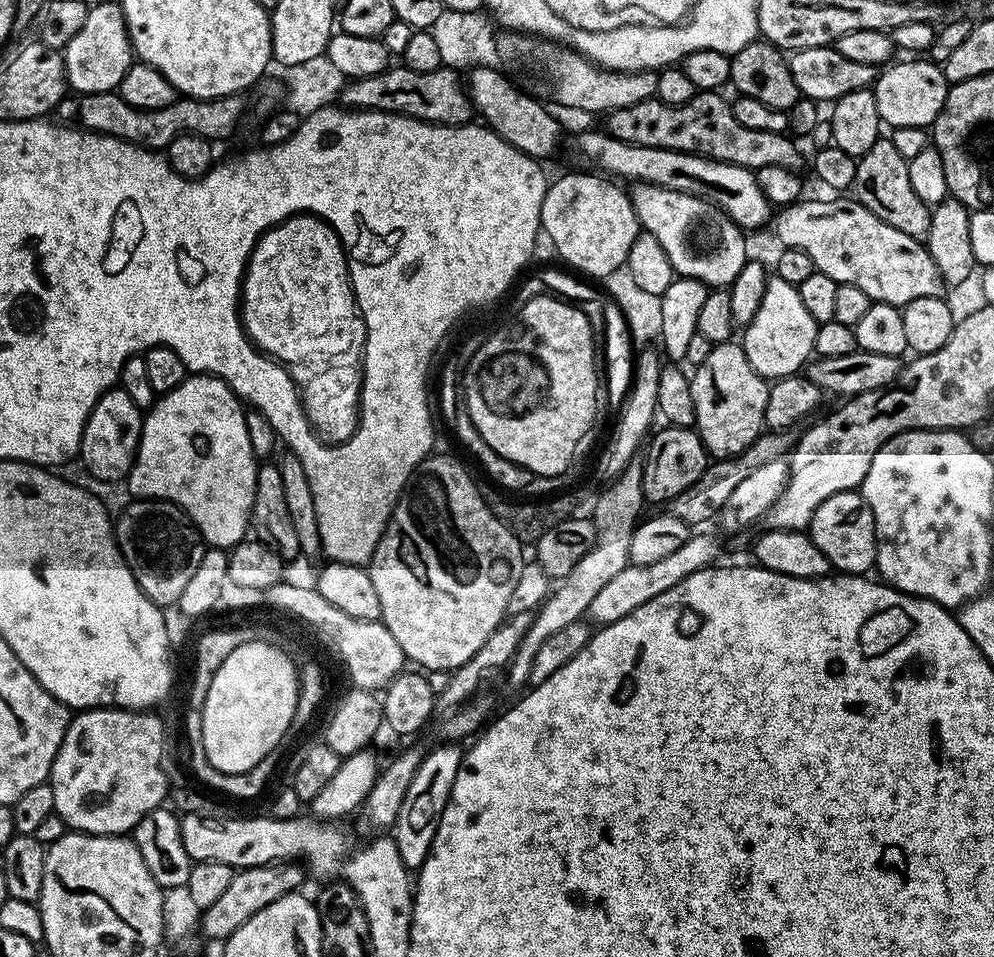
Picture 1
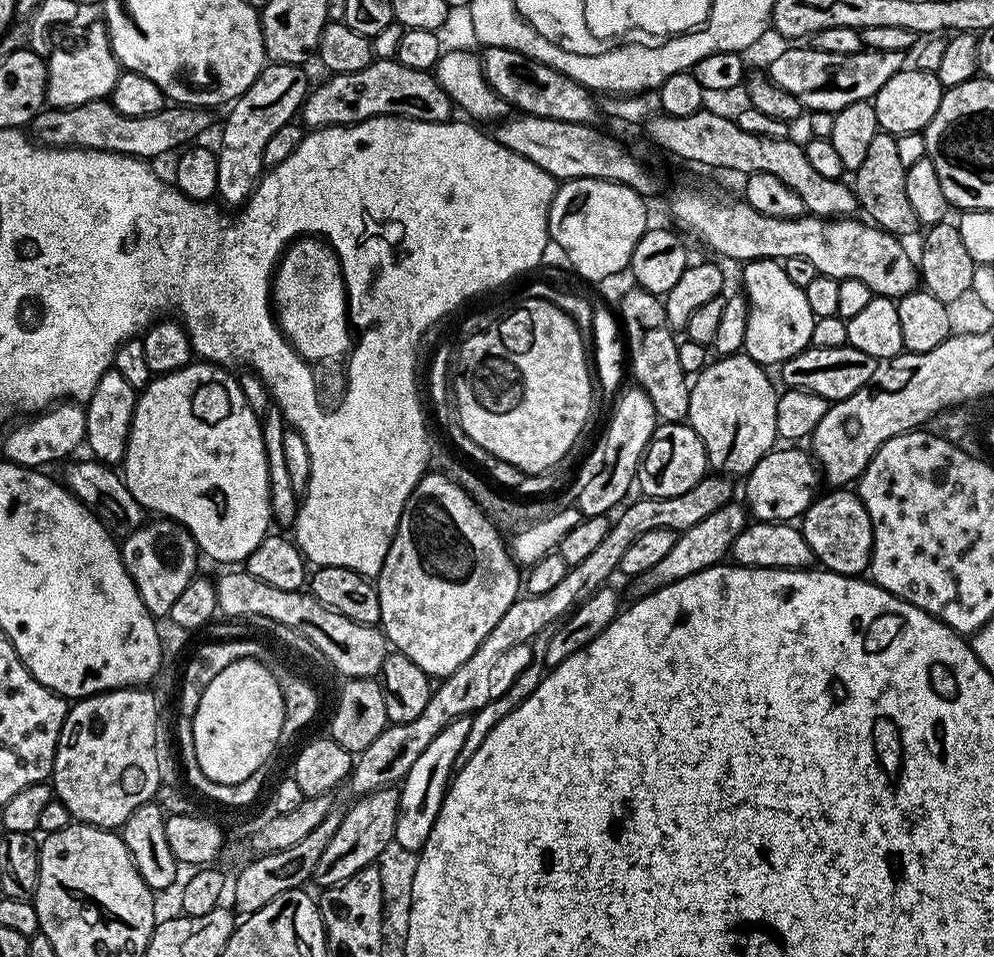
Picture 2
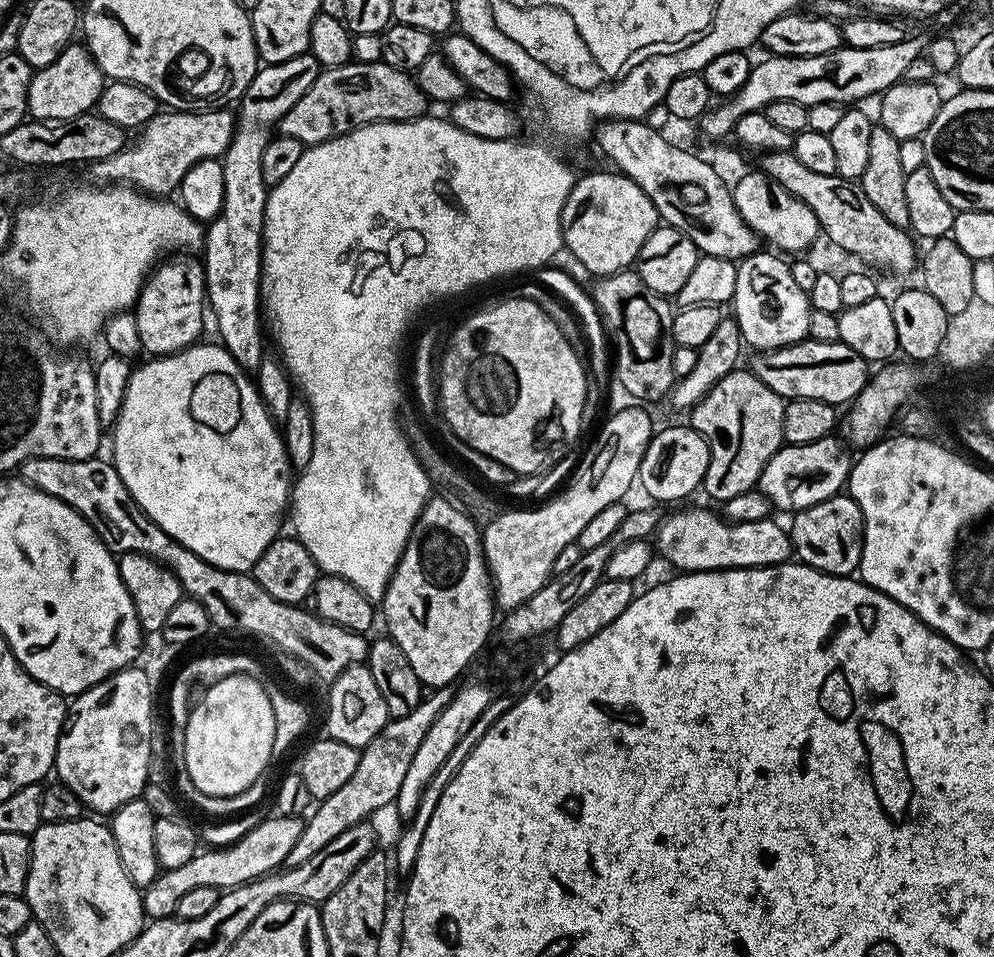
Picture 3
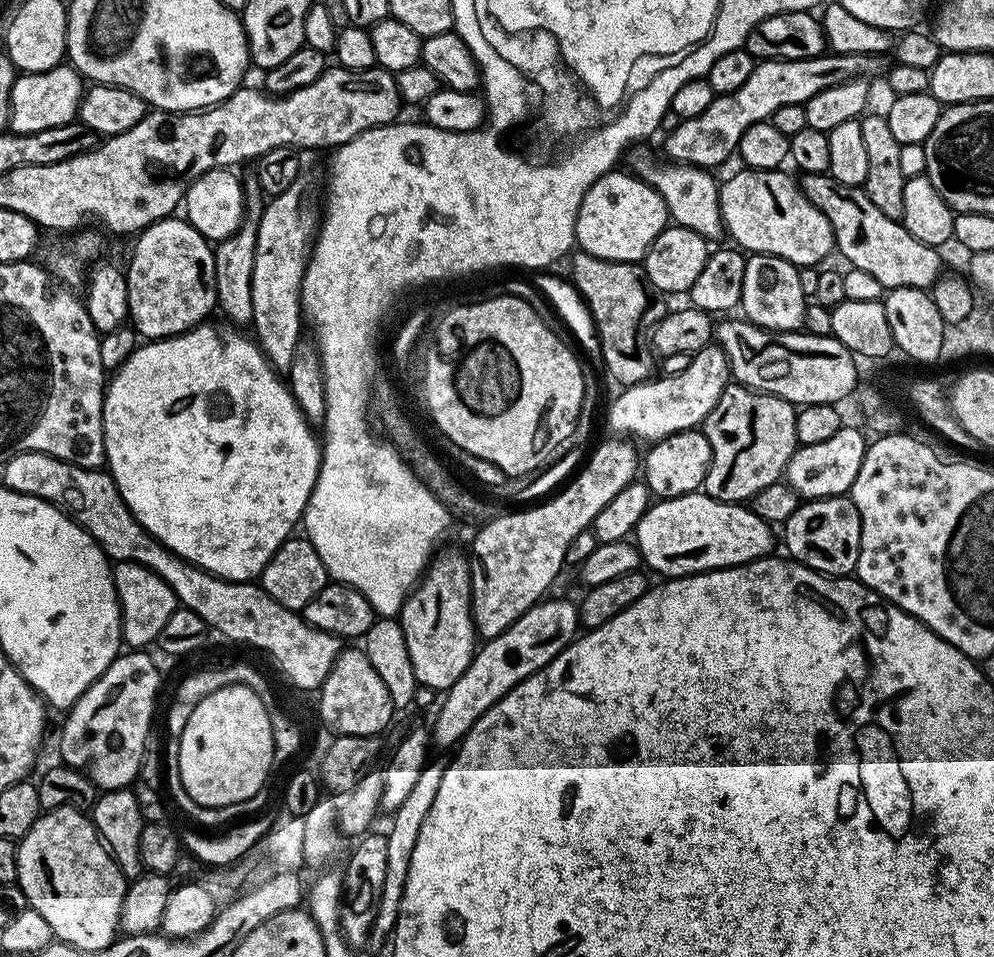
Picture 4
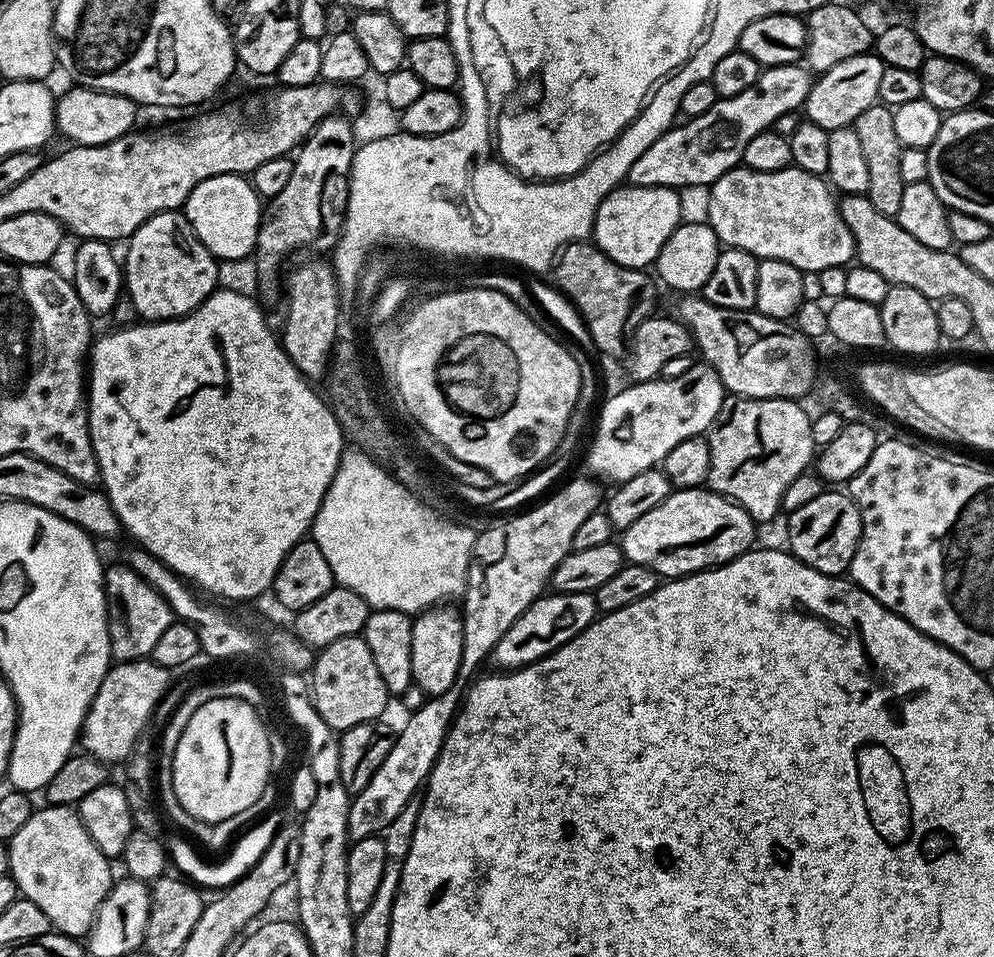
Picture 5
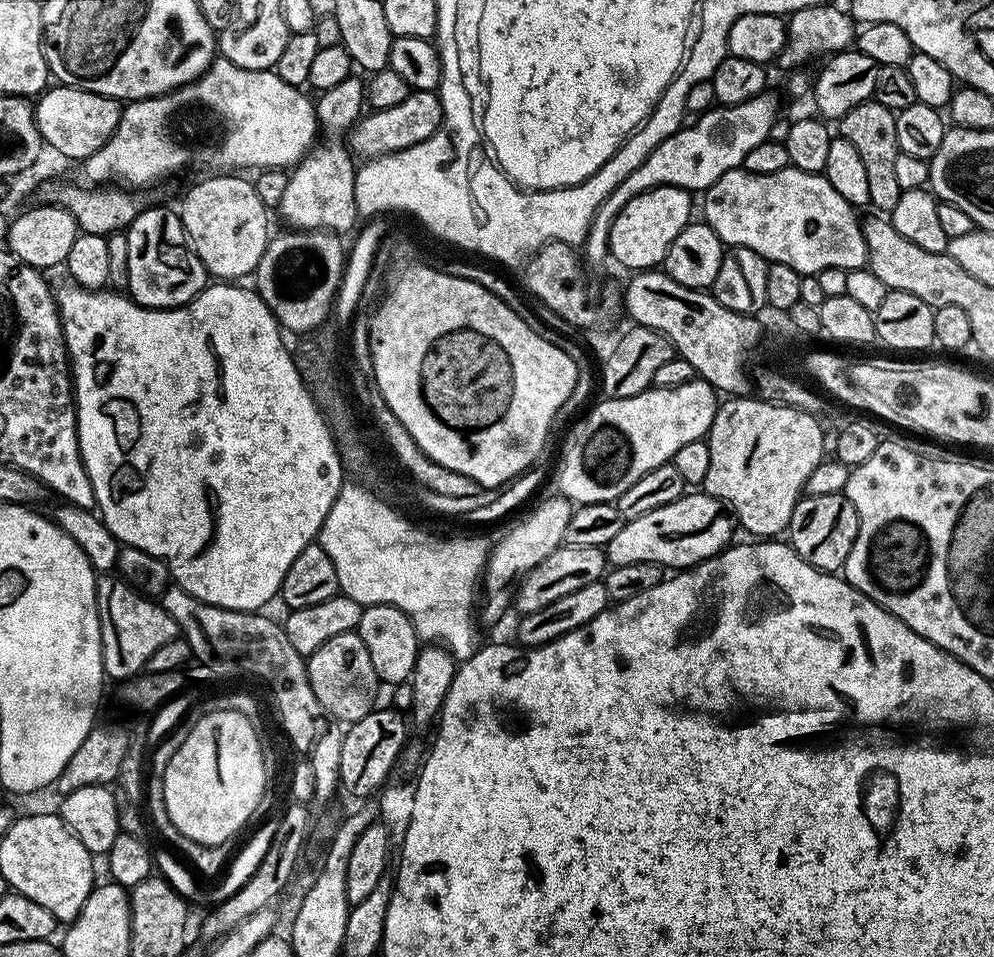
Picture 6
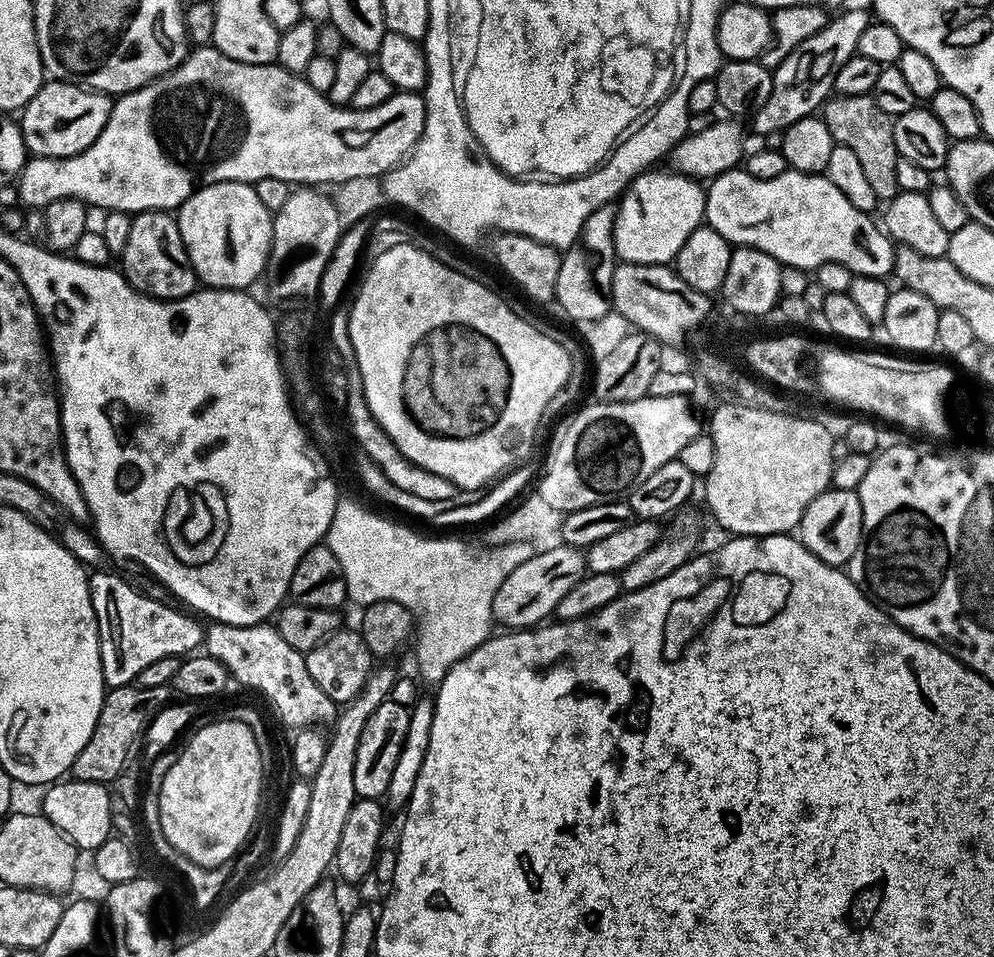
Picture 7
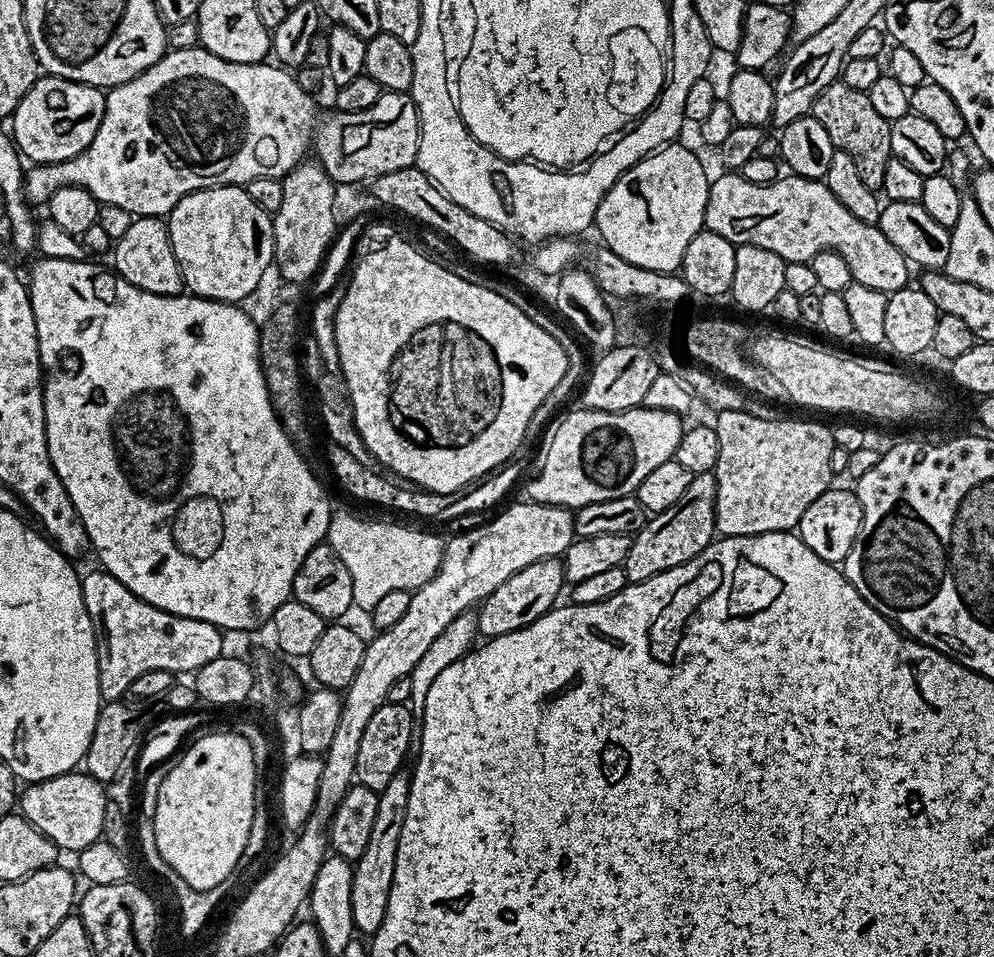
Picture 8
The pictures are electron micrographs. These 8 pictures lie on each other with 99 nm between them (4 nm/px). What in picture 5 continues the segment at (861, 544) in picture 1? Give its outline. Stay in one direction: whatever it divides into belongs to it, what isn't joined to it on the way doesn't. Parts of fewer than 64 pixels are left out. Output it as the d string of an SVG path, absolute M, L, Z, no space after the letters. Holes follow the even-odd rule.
M824 490L816 498L787 513L788 544L793 556L807 568L818 570L827 576L843 577L851 569L852 559L862 534L862 518L858 506L847 491Z

